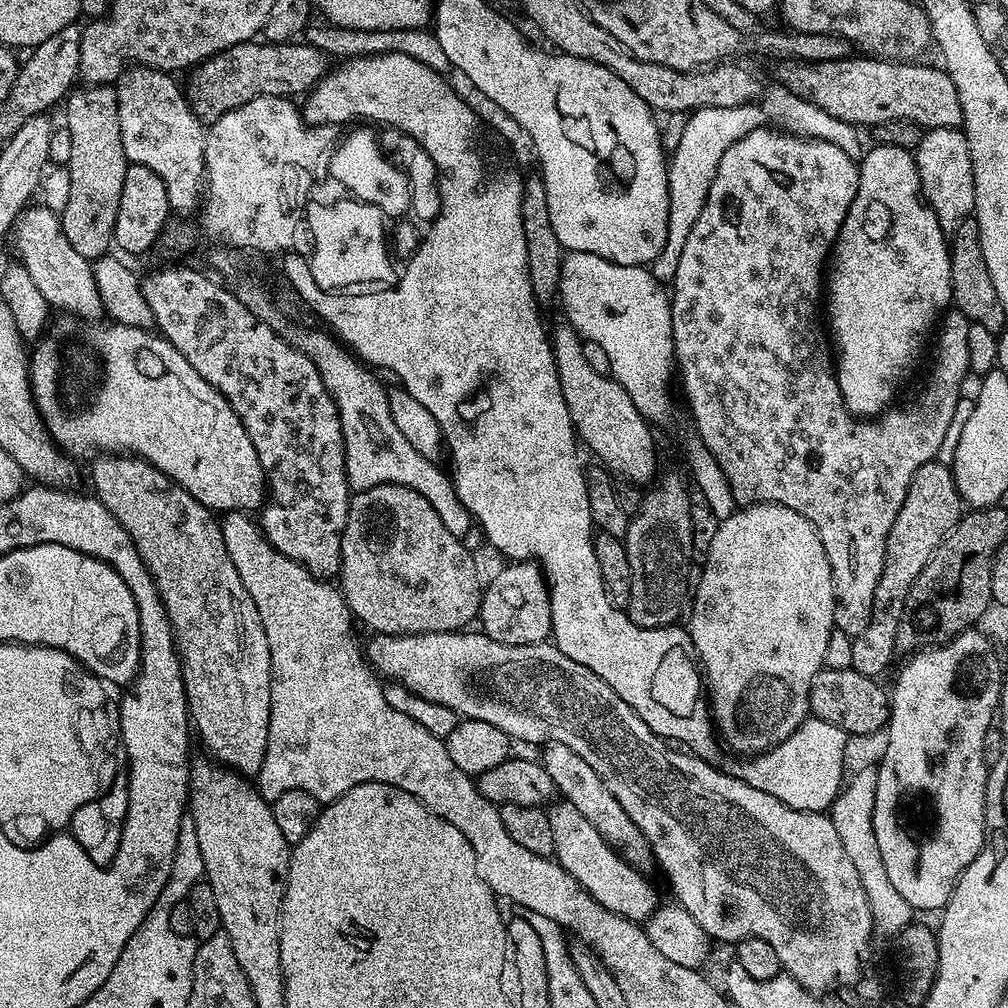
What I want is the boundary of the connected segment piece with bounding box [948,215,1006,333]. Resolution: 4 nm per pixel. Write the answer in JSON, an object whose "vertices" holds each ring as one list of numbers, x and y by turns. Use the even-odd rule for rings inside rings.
{"vertices":[[975,215,967,216,950,234,950,270,952,271,952,304,971,323,986,326,986,330,999,333,1005,327,1006,310,994,290,990,270,986,270,986,258,982,258,982,242,978,234]]}

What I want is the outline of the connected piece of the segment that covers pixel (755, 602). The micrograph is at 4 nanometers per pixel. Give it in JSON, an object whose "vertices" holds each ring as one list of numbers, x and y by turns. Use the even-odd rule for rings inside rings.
{"vertices":[[749,504,733,512,730,518,719,521,715,527,716,533,708,544,708,557,704,560,704,573,701,574,700,581,697,584,695,581,694,584,694,595,690,600,692,621,687,621,686,627,692,637,695,659,706,681,706,692,710,697,710,715,719,739,723,743,725,740,736,752,759,754,790,738,790,734,794,734,796,727,809,715,810,686,824,667,826,642,830,642,830,634,834,630,832,619,836,595,832,585,832,571,828,555,822,546,822,538,818,538,818,530,809,520,802,518,798,510,790,510,781,504]]}

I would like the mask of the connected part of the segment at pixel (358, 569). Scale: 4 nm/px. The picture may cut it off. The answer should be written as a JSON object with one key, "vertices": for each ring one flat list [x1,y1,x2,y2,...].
{"vertices":[[379,484,373,488,367,488,365,492,356,492,348,501,348,514,346,516,346,526,342,534,340,543,340,574,338,577,338,587,344,594,344,600,348,603,348,609,352,611,353,617,360,620,371,631,385,636,399,636,401,634,419,634,422,632,459,632,467,629,468,624,477,619,480,614,480,597,482,595,482,580,476,573,476,560,468,553,468,548,462,542,461,537,450,534,446,526,442,526,442,518,438,518,438,510,409,488,403,488,401,484]]}

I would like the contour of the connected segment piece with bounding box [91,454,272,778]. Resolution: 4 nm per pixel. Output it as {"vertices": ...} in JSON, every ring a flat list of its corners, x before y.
{"vertices":[[104,454,93,459,92,464,92,488,96,499,118,518,118,522,130,534,146,570,154,580,154,586,162,598,162,606,166,606,166,614,170,620,172,633,176,639,176,652,180,655,182,666,182,678,184,679,184,696,188,700,188,714,191,727,200,735,204,748,209,757,215,763,231,770,245,778,255,777,260,768,264,765,266,754,266,742,268,741,268,727,270,726,270,686,272,685,272,663,270,662,270,642,266,642,266,634,262,630,262,618,254,606,254,598,248,596,248,592,242,586,242,578,238,578,238,570,234,570,234,562,230,562,230,554,226,554,226,542,222,538,217,517,209,512,206,506,202,506,182,486,178,486,169,476,158,471,153,464,148,464,131,454]]}

